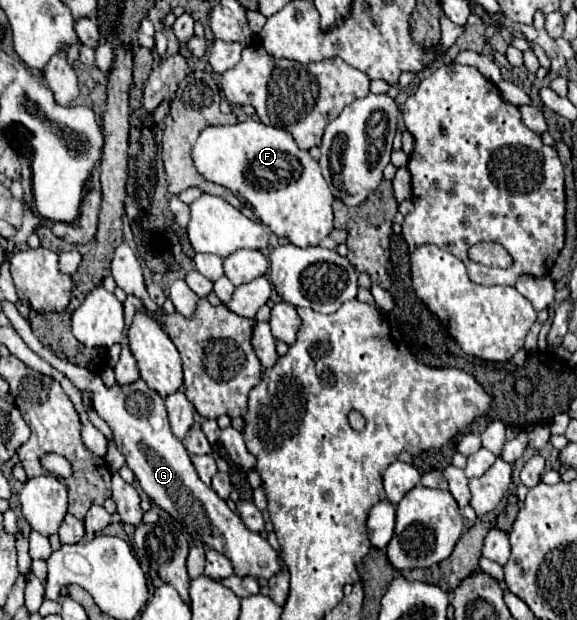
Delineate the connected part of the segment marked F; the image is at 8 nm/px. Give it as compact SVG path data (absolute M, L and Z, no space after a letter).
M246 119L242 123L224 127L206 127L200 133L196 145L192 147L192 159L196 169L204 175L204 179L232 189L246 205L252 207L252 211L262 219L262 223L270 227L270 231L276 233L278 237L286 237L290 243L298 247L308 247L318 245L332 231L334 195L320 173L318 161L312 159L308 151L298 149L296 141L288 131L264 125L258 119Z

